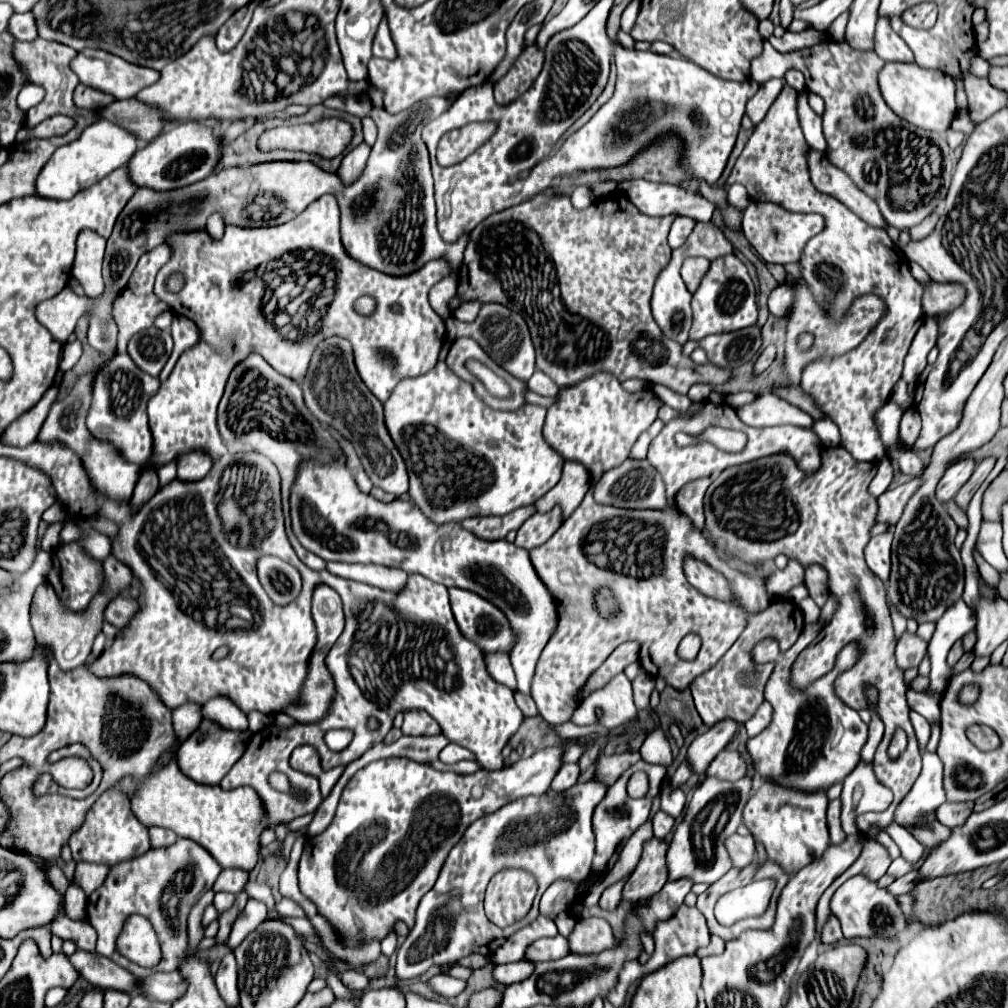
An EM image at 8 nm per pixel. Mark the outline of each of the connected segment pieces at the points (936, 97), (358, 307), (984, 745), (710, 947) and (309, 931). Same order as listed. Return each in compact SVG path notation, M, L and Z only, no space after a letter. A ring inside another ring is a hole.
M887 63L879 71L879 87L891 111L915 127L927 131L945 131L955 117L955 83L941 71L923 69L917 63Z
M359 297L355 301L355 311L359 315L371 315L375 311L375 299L371 299L371 297Z
M971 725L967 729L967 737L979 750L984 752L994 750L1000 745L997 733L987 725Z
M715 935L711 936L710 943L701 950L696 951L696 955L701 959L709 955L718 955L723 953L725 949L725 941Z
M283 917L283 923L291 925L299 935L305 935L305 937L313 937L313 927L307 919L297 919L297 917Z

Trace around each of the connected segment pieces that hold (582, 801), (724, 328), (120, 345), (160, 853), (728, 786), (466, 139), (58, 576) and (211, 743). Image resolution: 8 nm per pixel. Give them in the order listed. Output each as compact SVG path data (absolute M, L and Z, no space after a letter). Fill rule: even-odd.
M587 781L583 785L577 783L569 791L563 791L563 793L547 791L541 797L523 797L523 799L511 801L505 807L501 807L499 811L485 815L485 817L477 819L475 823L471 823L467 827L465 835L461 837L461 841L451 849L435 887L419 903L415 927L411 929L409 937L397 951L397 971L395 971L397 979L405 981L405 979L419 977L433 965L443 965L443 963L467 957L471 953L491 957L505 939L509 939L517 929L529 925L531 921L535 921L539 917L539 907L533 905L533 909L529 911L525 921L521 921L519 925L513 925L513 927L501 929L501 927L495 927L487 919L487 915L483 911L483 891L497 871L515 869L515 867L531 871L539 883L537 899L545 893L545 889L555 879L587 879L587 875L591 873L591 861L595 855L595 835L591 829L591 815L593 815L593 809L597 807L597 803L605 797L605 793L607 793L607 787L603 783L597 783L597 781Z
M731 253L727 257L719 257L711 261L709 271L703 275L701 285L693 293L691 309L693 309L693 325L689 331L691 341L701 341L713 333L729 333L737 329L745 329L757 323L757 289L747 273L747 267Z
M166 243L155 247L155 249L149 251L149 253L145 253L145 255L139 259L139 263L137 263L137 267L135 267L135 271L133 271L133 275L131 275L127 287L125 287L125 291L121 291L119 297L113 301L111 315L113 315L113 319L115 319L115 323L117 323L117 329L119 329L119 335L117 335L117 349L119 349L119 351L127 351L127 341L131 339L131 335L135 335L135 333L141 331L141 329L151 327L151 325L153 325L153 319L155 319L159 313L169 311L169 307L167 307L161 299L155 297L153 288L159 269L169 261L170 257L171 248Z
M177 839L177 843L171 847L149 849L141 857L111 867L105 883L89 895L87 907L87 919L99 935L97 953L105 955L141 979L153 975L155 971L175 971L183 955L187 955L187 915L201 895L213 887L219 873L219 863L215 863L215 859L191 839ZM129 915L143 915L151 921L163 949L163 959L157 967L139 967L117 951L117 937Z
M705 777L705 781L693 793L689 807L683 813L683 821L675 827L667 851L667 867L671 881L687 877L695 883L711 885L733 867L723 841L737 831L741 823L743 807L749 801L749 797L751 797L751 777L743 777L739 781Z
M471 123L461 129L453 129L439 141L437 161L439 165L455 165L463 157L471 155L475 147L483 145L495 133L493 123Z
M67 543L61 545L55 553L53 553L53 567L47 575L47 583L55 589L57 597L61 599L63 607L73 611L73 613L83 613L89 605L89 601L101 593L101 587L105 583L105 575L103 575L103 563L95 557L91 557L81 545L77 543Z
M201 721L199 729L189 735L189 739L181 745L177 751L177 765L195 783L203 785L219 785L221 779L229 773L229 769L237 763L237 759L243 755L249 741L249 731L225 731L217 727L211 721Z

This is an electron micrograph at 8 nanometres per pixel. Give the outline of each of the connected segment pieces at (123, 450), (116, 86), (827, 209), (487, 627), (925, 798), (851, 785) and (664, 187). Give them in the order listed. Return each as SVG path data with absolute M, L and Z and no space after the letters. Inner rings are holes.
M115 353L95 373L87 429L91 431L91 435L95 435L95 439L111 443L111 447L115 447L129 463L135 463L139 467L147 465L153 451L153 439L147 425L147 401L151 395L155 395L157 389L157 377L141 371L127 353Z
M87 49L87 51L79 51L77 57L71 61L71 71L81 79L83 85L91 85L93 89L111 93L115 99L129 99L135 97L141 89L149 87L155 83L155 79L159 79L159 73L155 69L147 69L135 63L127 63L125 59L107 53L103 49Z
M785 85L765 119L755 125L727 185L741 183L751 201L775 203L793 213L821 213L825 217L825 231L807 241L799 257L799 267L801 279L831 321L843 319L853 299L865 293L875 293L887 303L889 309L885 317L859 347L843 355L819 357L811 361L801 375L801 387L839 427L841 445L857 461L879 463L885 457L885 447L879 431L875 431L875 415L889 401L891 389L901 379L903 359L923 323L923 289L909 273L907 257L891 241L887 231L863 223L847 205L813 187L807 169L807 149L797 119L797 91Z
M449 589L451 609L461 633L475 641L481 651L509 651L515 641L507 617L477 593Z
M923 751L923 771L913 789L897 807L895 819L901 825L919 825L923 821L921 815L939 807L943 801L947 801L943 791L943 763L937 753ZM909 811L913 813L909 815Z
M859 761L859 765L843 781L841 801L843 801L843 811L841 811L843 831L847 835L857 835L855 817L867 811L885 811L891 805L893 795L875 777L873 763Z
M625 181L619 191L627 193L631 203L649 217L679 215L691 217L697 223L707 223L715 211L715 205L701 197L693 189L683 189L673 183L649 183L649 181Z

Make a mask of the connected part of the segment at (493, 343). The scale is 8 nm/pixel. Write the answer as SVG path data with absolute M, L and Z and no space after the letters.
M483 303L479 317L473 323L447 321L445 325L449 339L459 339L459 337L475 339L483 347L483 351L513 377L521 381L529 381L529 377L535 373L535 347L529 335L529 327L525 319L519 313L511 311L509 307L503 307L499 303Z

